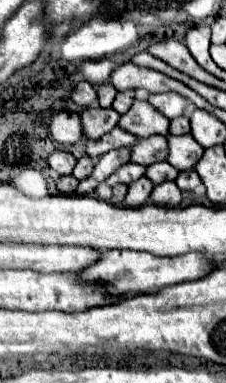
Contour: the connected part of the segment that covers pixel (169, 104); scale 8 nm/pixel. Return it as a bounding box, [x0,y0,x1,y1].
[148,93,190,119]

